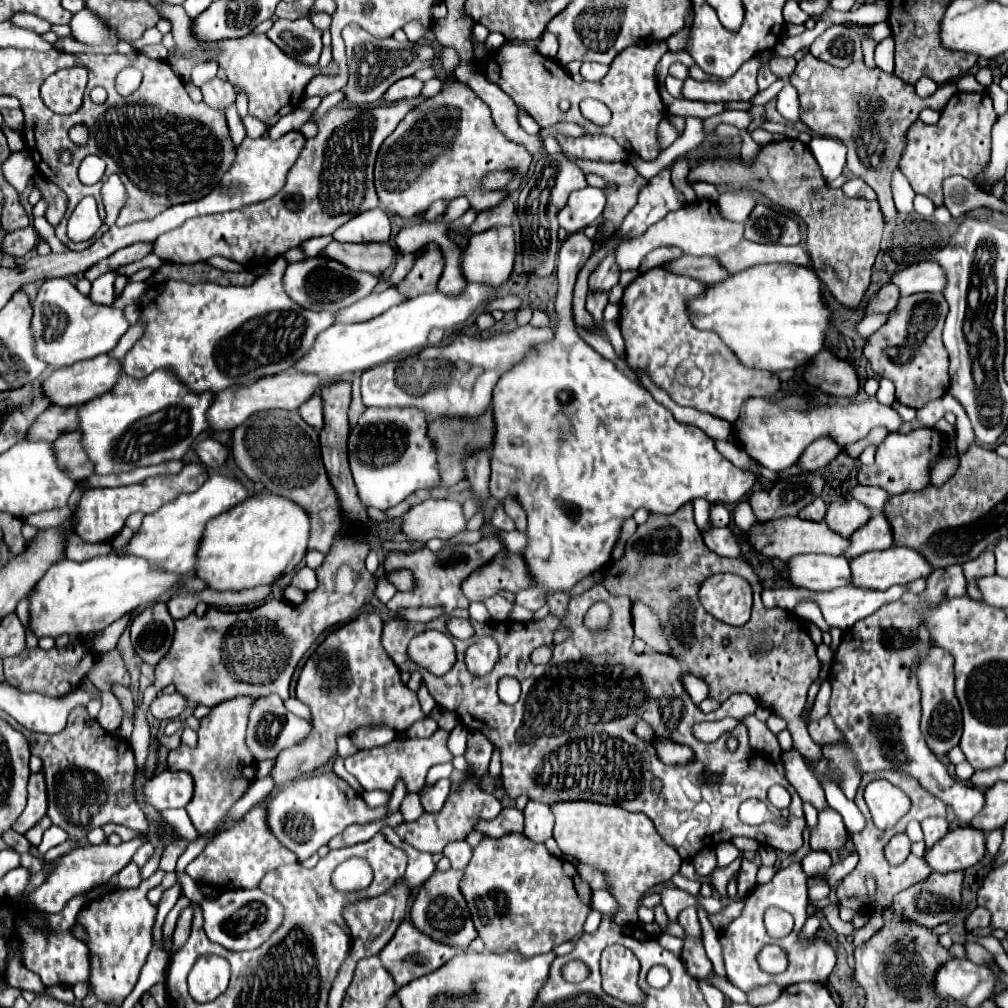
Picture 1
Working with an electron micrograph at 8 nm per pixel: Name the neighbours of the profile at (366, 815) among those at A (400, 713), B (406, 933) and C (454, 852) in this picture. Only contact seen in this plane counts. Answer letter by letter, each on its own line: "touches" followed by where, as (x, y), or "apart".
A: touches (303, 776)
B: apart
C: apart

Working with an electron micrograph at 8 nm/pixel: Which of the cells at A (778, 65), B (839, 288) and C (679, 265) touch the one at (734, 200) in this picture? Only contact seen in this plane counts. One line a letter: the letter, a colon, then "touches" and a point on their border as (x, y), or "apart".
A: apart
B: touches (737, 190)
C: apart

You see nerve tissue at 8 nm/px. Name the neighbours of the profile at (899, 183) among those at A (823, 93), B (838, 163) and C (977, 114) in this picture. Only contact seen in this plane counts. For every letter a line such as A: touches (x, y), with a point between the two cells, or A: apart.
A: touches (892, 192)
B: apart
C: touches (907, 179)

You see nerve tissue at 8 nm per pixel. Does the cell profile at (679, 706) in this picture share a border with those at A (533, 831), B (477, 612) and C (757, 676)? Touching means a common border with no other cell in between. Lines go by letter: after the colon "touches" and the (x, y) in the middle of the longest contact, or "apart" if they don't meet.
A: touches (540, 802)
B: touches (480, 622)
C: touches (605, 588)

